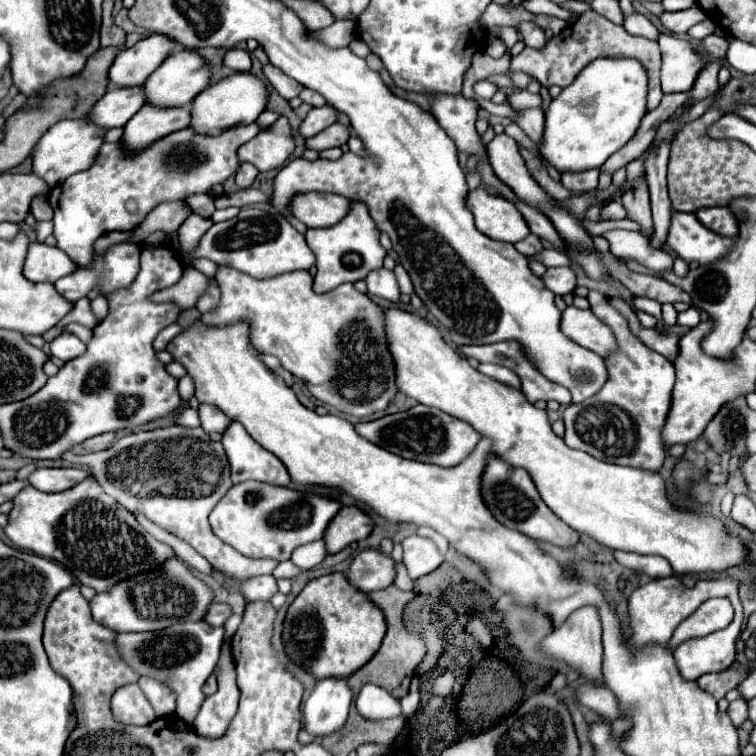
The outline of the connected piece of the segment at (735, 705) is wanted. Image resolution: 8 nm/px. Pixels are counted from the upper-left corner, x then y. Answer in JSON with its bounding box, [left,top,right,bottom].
[727,699,747,727]

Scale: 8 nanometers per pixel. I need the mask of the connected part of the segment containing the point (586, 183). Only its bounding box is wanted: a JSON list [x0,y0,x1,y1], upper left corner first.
[561,169,599,191]

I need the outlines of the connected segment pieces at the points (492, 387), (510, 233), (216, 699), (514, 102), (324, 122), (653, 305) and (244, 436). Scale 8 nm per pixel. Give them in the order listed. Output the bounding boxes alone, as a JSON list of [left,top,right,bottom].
[[385,307,747,573],[467,189,531,243],[193,641,239,739],[507,89,541,111],[299,105,337,137],[635,299,667,327],[221,421,291,487]]

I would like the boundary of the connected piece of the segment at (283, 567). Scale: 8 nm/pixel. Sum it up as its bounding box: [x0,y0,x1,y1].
[273,561,301,579]

